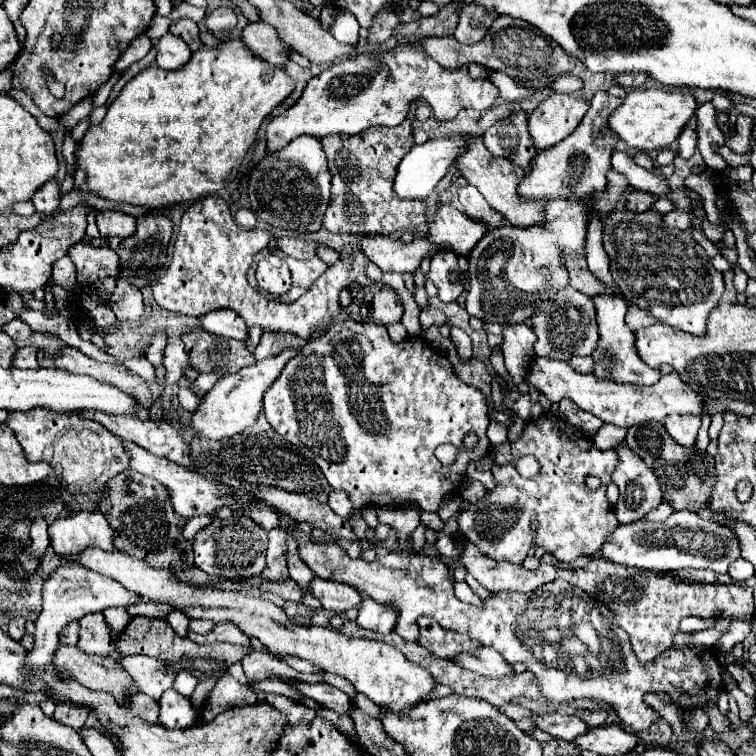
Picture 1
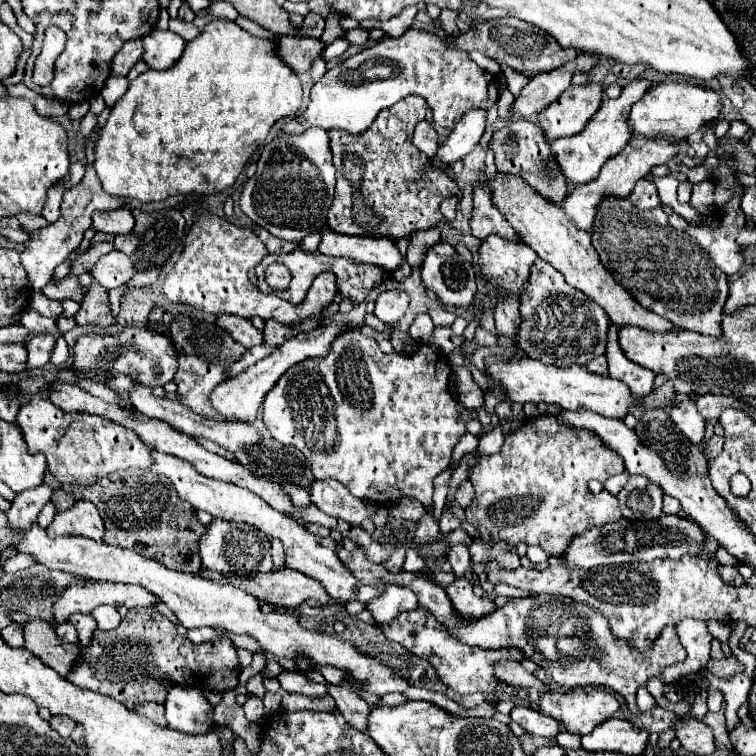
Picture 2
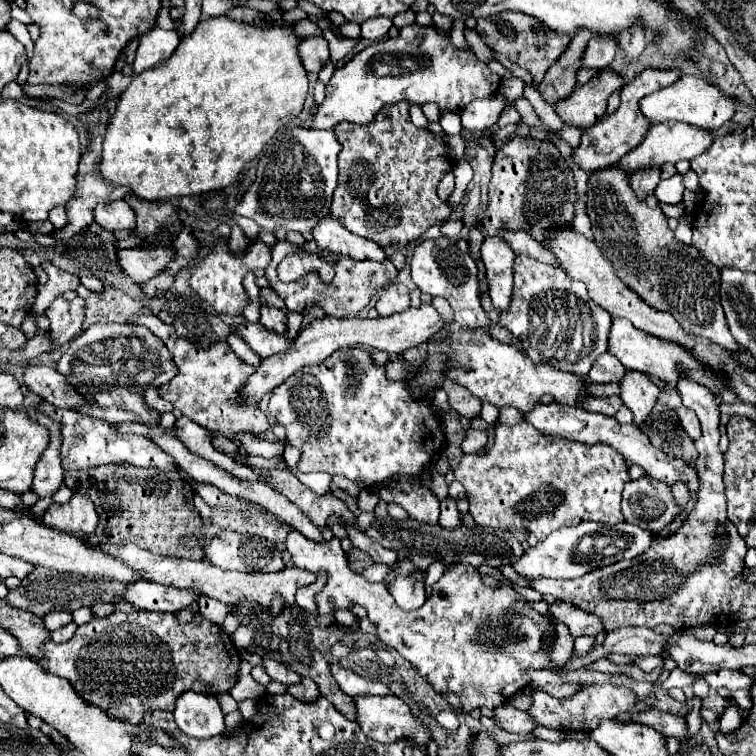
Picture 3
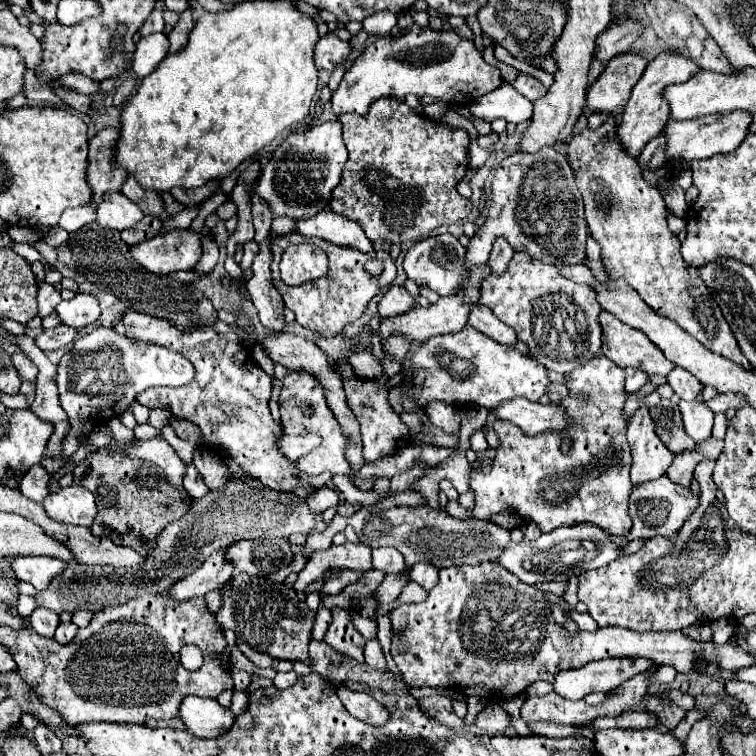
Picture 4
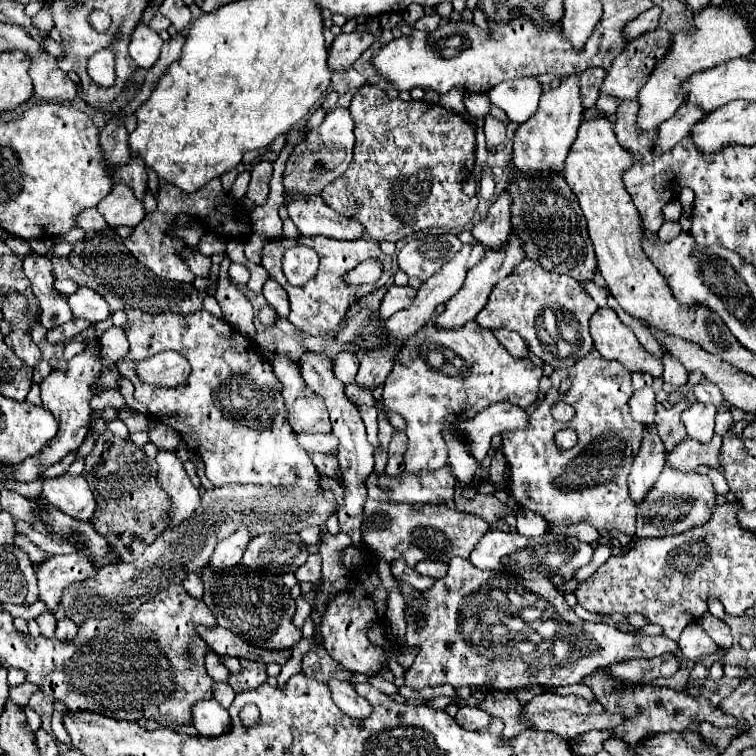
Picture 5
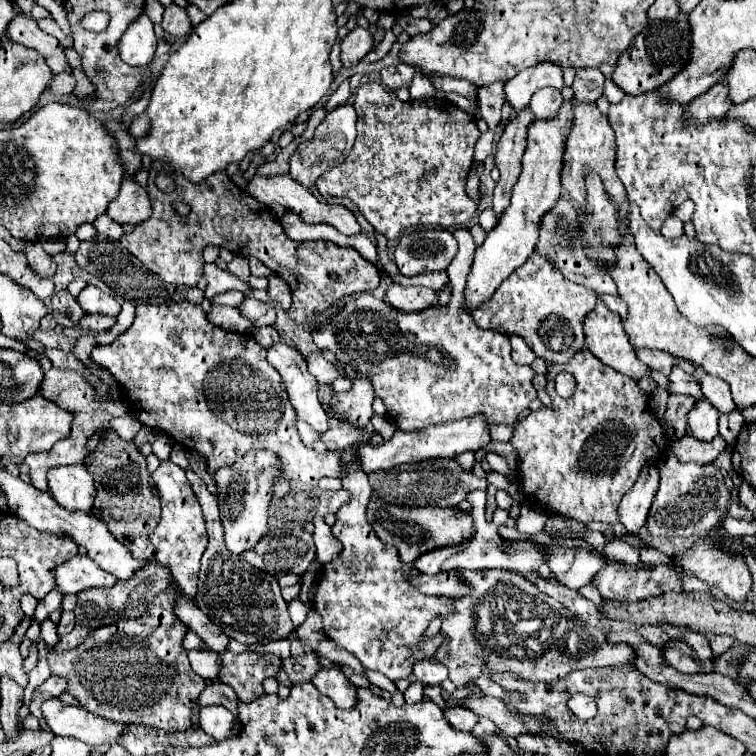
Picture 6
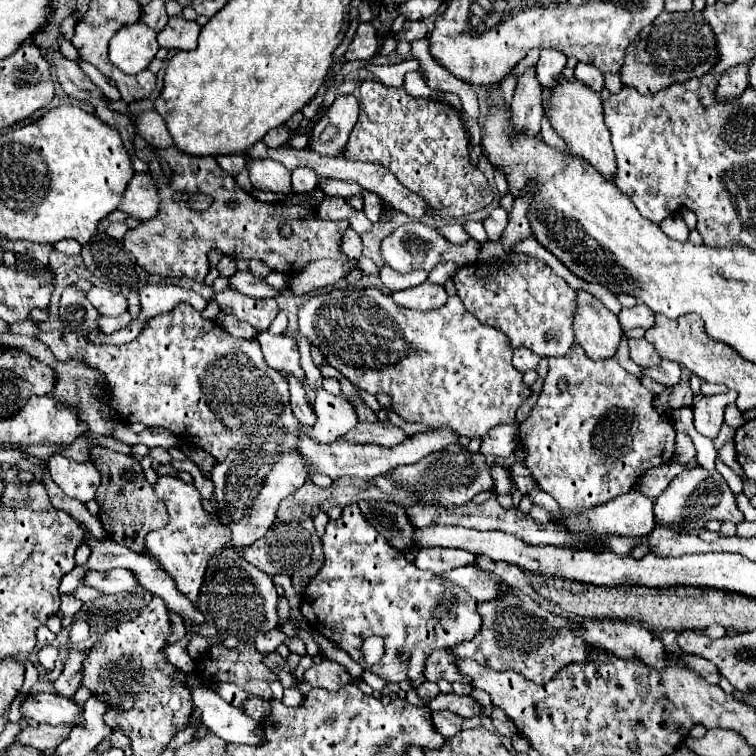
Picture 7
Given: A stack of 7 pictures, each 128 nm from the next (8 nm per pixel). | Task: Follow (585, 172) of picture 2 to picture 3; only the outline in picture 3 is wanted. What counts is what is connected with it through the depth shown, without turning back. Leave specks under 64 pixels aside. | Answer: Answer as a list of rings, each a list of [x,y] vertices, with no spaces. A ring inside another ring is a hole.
[[[644,70],[642,74],[638,74],[632,82],[622,86],[620,92],[620,106],[614,114],[606,114],[600,122],[596,122],[594,126],[586,128],[580,140],[580,146],[572,150],[572,158],[574,162],[586,172],[592,174],[596,170],[604,170],[608,166],[612,166],[620,156],[624,156],[624,152],[630,152],[632,148],[636,148],[636,144],[640,144],[640,136],[644,136],[644,132],[648,132],[650,124],[640,116],[640,108],[638,102],[640,98],[664,88],[666,84],[672,84],[680,78],[678,70]]]

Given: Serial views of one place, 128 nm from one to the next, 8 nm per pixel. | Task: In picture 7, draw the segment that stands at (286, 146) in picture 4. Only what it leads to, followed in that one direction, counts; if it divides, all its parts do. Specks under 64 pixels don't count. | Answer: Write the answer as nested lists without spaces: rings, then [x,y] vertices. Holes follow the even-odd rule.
[[[340,96],[334,100],[330,110],[312,128],[310,150],[320,156],[340,156],[348,136],[358,120],[358,100],[356,96]],[[296,168],[292,172],[292,186],[296,192],[310,192],[318,186],[318,174],[312,168]]]

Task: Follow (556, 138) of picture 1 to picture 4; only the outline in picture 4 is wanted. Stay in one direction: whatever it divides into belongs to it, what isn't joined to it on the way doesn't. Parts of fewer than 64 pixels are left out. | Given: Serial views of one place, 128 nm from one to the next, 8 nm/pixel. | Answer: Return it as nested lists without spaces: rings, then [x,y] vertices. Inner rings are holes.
[[[620,54],[612,58],[598,80],[588,86],[586,112],[610,114],[618,106],[624,106],[646,66],[648,60],[642,54]]]

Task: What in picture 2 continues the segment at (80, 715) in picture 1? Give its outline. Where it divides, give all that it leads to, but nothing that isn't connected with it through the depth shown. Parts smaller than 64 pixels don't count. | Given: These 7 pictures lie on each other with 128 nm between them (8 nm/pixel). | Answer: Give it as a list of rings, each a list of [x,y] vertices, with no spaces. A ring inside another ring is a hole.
[[[52,716],[50,720],[48,720],[54,728],[58,728],[58,732],[62,732],[62,736],[70,736],[72,734],[72,730],[78,726],[72,718],[68,718],[68,716]]]

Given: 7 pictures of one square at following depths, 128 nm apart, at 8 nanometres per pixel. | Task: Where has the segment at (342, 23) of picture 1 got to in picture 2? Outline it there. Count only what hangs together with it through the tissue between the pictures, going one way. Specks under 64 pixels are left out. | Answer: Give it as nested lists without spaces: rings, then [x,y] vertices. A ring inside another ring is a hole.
[[[362,28],[346,30],[346,32],[344,32],[344,38],[346,38],[350,44],[366,44],[366,40],[368,40],[368,30],[362,30]]]

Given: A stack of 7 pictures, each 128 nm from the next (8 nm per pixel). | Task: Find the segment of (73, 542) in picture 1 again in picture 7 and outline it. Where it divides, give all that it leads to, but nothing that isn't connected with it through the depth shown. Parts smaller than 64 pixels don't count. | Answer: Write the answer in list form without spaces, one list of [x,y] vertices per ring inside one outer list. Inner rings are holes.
[[[54,454],[50,456],[48,466],[52,480],[64,490],[64,494],[84,504],[94,500],[96,490],[100,486],[100,472],[94,468],[92,462],[78,464],[60,454]]]

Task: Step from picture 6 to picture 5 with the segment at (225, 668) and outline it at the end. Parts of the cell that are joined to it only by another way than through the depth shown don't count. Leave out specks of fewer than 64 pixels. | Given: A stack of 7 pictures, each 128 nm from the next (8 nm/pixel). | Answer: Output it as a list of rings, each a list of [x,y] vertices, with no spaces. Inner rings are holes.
[[[240,660],[240,674],[230,676],[230,686],[234,692],[246,692],[252,688],[258,688],[268,680],[266,676],[266,664],[264,662],[252,662],[252,660]]]

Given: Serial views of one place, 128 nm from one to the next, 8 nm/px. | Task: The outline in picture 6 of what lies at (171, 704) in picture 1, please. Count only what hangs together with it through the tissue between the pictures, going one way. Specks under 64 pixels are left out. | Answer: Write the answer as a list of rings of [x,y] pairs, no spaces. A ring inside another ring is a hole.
[[[224,706],[200,708],[200,728],[216,740],[224,740],[236,734],[236,716]]]

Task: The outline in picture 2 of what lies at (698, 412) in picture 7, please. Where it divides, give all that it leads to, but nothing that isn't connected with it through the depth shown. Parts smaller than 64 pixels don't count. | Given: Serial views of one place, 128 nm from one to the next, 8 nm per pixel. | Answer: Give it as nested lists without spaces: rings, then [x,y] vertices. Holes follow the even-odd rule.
[[[690,400],[680,402],[676,408],[670,410],[670,418],[676,424],[676,428],[692,442],[700,444],[704,436],[704,418],[698,414],[696,406]]]

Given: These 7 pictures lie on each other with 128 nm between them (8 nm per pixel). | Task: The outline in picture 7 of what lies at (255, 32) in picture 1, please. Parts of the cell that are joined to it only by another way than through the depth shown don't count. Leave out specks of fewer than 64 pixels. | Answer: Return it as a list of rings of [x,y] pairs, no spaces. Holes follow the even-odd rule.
[[[360,24],[356,34],[354,34],[354,40],[352,44],[348,46],[344,58],[348,62],[356,62],[356,60],[370,60],[374,58],[376,54],[376,48],[378,48],[378,42],[376,42],[376,30],[372,24]]]

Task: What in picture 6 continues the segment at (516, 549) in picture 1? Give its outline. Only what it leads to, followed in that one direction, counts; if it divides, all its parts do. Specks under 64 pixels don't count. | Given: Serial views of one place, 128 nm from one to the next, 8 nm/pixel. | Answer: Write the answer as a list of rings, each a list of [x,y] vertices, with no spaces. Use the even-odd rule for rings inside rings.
[[[582,348],[582,350],[580,350],[570,362],[566,362],[566,364],[558,364],[558,366],[554,364],[554,366],[548,370],[546,378],[548,378],[546,392],[548,392],[550,398],[552,398],[552,406],[550,406],[550,408],[548,408],[548,406],[542,406],[540,410],[530,412],[526,418],[518,420],[518,424],[514,426],[514,436],[510,438],[510,444],[516,448],[516,452],[518,452],[518,462],[520,462],[520,464],[518,464],[518,484],[520,484],[520,490],[522,490],[522,494],[524,494],[526,502],[530,502],[530,504],[540,504],[540,508],[544,508],[546,512],[554,512],[554,514],[560,514],[560,516],[566,516],[566,518],[574,518],[574,520],[580,520],[580,522],[600,520],[600,522],[606,522],[606,524],[618,524],[618,522],[620,522],[620,516],[618,516],[620,500],[622,500],[622,496],[632,488],[632,484],[636,482],[636,476],[640,474],[640,468],[644,466],[644,462],[646,462],[646,460],[658,460],[658,458],[662,458],[662,456],[666,454],[666,450],[668,450],[668,446],[664,444],[664,434],[662,434],[662,426],[660,426],[658,418],[656,418],[654,414],[650,416],[650,410],[648,410],[648,396],[636,386],[636,380],[632,380],[630,376],[624,376],[624,374],[616,372],[614,368],[602,364],[588,348]],[[562,370],[574,374],[574,378],[576,378],[576,382],[578,382],[576,392],[574,392],[570,398],[560,398],[560,396],[556,394],[556,390],[554,390],[554,378],[556,378],[556,374],[562,372]]]

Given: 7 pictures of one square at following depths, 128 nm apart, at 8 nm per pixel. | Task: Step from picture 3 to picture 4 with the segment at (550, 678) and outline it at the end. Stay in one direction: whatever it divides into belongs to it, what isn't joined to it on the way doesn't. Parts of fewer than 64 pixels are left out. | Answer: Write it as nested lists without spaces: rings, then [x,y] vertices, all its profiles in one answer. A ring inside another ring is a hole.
[[[608,658],[578,670],[564,670],[555,676],[554,692],[568,700],[580,700],[592,692],[610,692],[632,676],[648,670],[654,662],[644,658]]]

